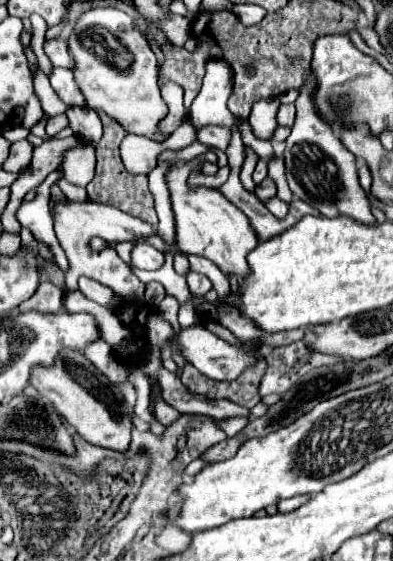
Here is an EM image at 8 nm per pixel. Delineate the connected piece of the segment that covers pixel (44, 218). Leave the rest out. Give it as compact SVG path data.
M62 169L53 171L36 189L36 197L32 201L24 201L16 213L16 219L22 227L28 227L34 233L36 241L44 241L50 245L58 267L66 273L68 271L68 259L64 257L64 251L60 249L60 243L56 241L54 227L52 227L52 213L50 213L51 192L48 189L63 177Z

